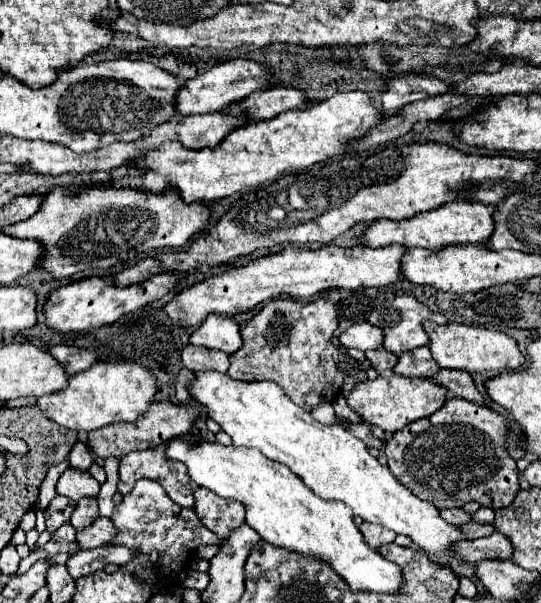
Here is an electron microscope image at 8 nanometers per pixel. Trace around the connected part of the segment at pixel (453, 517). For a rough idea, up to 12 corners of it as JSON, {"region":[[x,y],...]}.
{"region":[[463,508],[441,510],[447,522],[463,526],[473,520]]}

